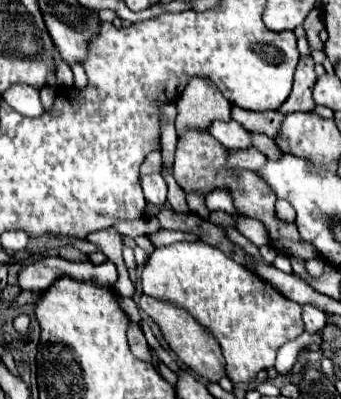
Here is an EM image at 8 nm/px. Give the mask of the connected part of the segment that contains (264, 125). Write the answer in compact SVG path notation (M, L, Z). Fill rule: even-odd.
M232 107L232 119L236 119L244 129L266 133L268 137L276 135L276 127L282 123L284 115L278 111L248 111L242 107Z

